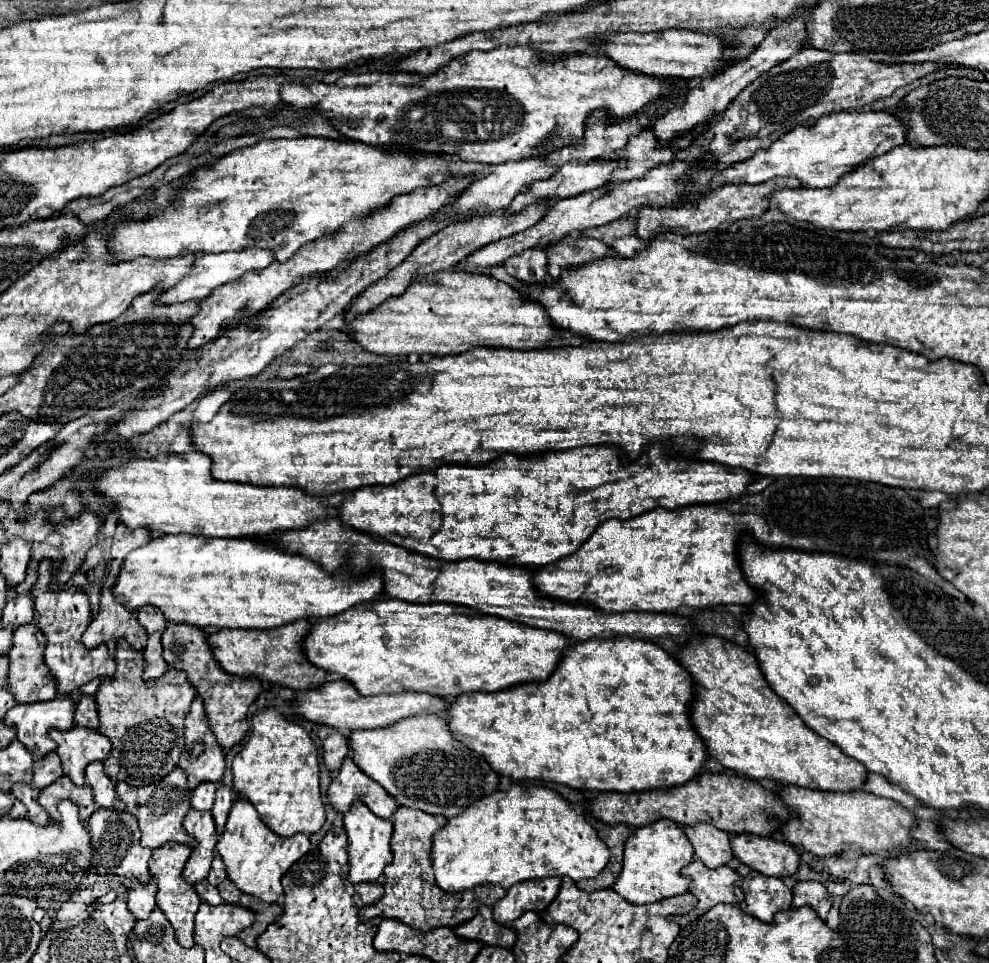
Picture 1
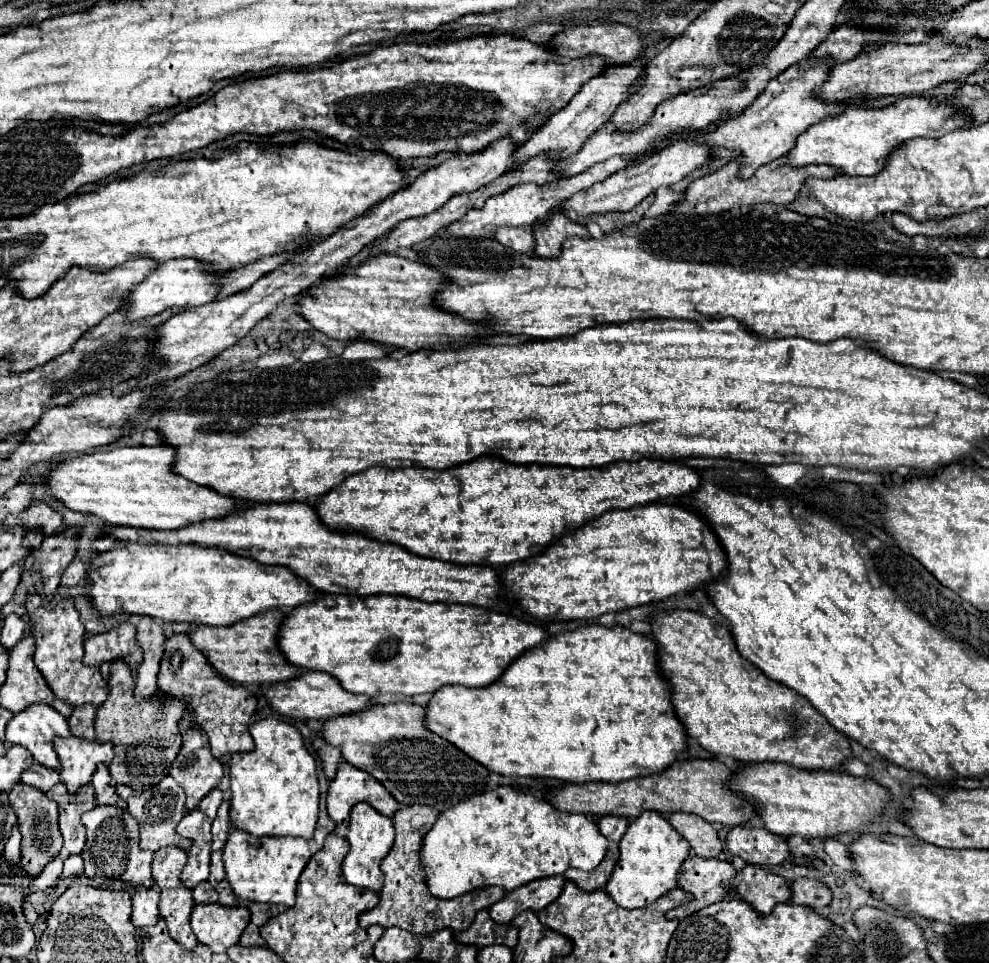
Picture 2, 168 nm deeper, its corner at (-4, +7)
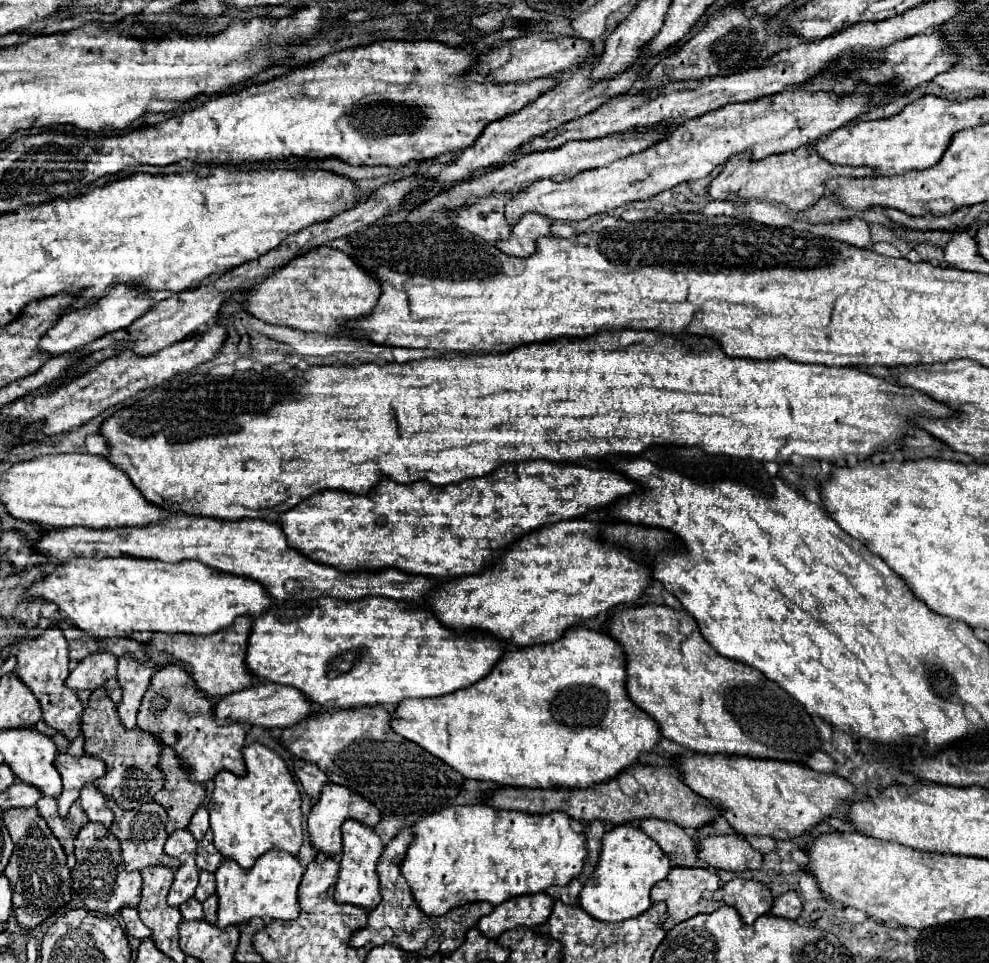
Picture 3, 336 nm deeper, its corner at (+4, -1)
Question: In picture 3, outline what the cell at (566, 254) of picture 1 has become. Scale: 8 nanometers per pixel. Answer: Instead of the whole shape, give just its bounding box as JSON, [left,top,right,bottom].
[495,214,549,258]

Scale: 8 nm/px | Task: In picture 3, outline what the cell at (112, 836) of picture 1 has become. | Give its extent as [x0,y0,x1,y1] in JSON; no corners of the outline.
[71,822,141,916]

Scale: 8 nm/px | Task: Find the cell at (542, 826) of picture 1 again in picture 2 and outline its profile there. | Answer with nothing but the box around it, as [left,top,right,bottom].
[421,786,609,898]

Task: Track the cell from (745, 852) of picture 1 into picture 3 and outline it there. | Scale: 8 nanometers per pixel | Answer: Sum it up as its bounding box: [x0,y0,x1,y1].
[697,836,761,872]

